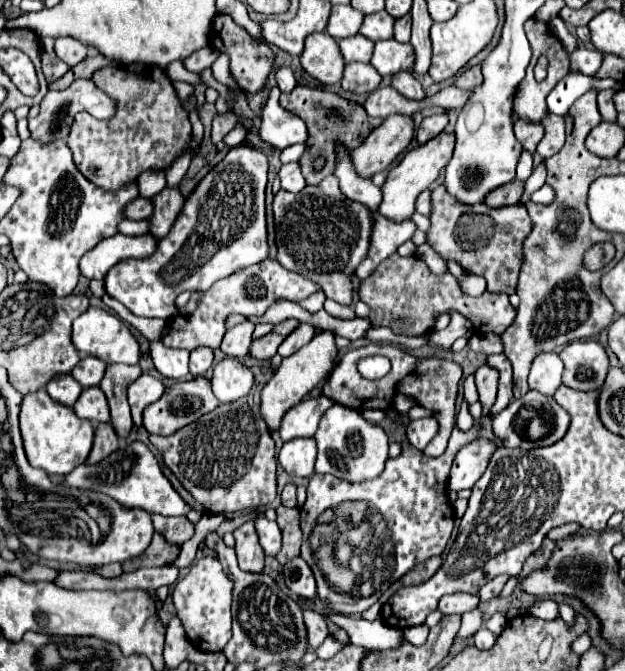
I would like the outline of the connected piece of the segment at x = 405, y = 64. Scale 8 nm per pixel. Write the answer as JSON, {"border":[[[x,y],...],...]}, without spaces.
{"border":[[[396,39],[378,41],[372,55],[374,69],[382,75],[394,75],[398,71],[410,71],[414,63],[414,49],[410,43],[400,43]]]}

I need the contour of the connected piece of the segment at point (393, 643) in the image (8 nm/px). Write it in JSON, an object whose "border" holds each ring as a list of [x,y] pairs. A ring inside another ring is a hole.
{"border":[[[328,615],[338,627],[346,629],[350,635],[350,641],[368,649],[368,651],[386,651],[396,649],[404,641],[402,631],[396,627],[388,627],[386,623],[378,621],[366,621],[362,617],[346,617],[346,615]]]}

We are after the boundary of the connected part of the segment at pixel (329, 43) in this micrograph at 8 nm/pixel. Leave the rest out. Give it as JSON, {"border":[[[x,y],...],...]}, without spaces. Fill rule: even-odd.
{"border":[[[326,31],[308,35],[304,51],[300,55],[300,63],[304,71],[320,83],[334,85],[342,79],[344,59],[340,55],[338,43]]]}

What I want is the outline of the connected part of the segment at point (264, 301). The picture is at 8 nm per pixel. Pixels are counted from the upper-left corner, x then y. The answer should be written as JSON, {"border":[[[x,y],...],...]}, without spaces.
{"border":[[[266,259],[258,265],[246,267],[242,271],[238,271],[236,275],[228,277],[228,279],[220,279],[218,283],[214,283],[198,301],[198,307],[192,315],[178,315],[170,321],[170,333],[162,339],[162,343],[166,347],[180,347],[180,349],[196,349],[198,345],[216,349],[220,347],[220,341],[224,337],[224,319],[232,313],[240,313],[244,317],[250,315],[264,315],[266,309],[278,299],[284,297],[288,301],[300,301],[306,299],[308,295],[312,295],[314,291],[318,291],[320,287],[308,279],[304,279],[302,275],[284,269],[276,259]]]}

